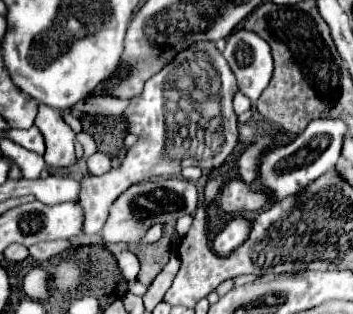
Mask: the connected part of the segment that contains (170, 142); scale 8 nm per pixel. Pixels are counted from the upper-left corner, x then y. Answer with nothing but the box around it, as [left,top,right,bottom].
[79,43,239,235]

